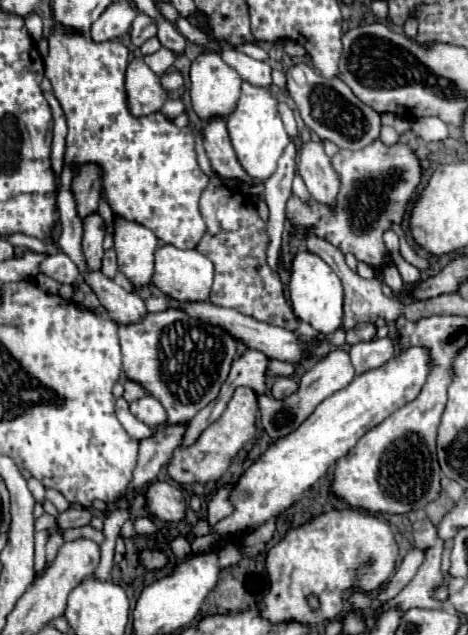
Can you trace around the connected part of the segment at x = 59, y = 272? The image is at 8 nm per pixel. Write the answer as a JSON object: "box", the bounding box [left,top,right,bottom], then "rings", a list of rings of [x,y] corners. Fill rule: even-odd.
{"box":[40,252,80,284],"rings":[[[58,252],[54,256],[46,256],[40,262],[40,272],[54,278],[60,284],[74,284],[80,278],[76,264],[64,252]]]}

